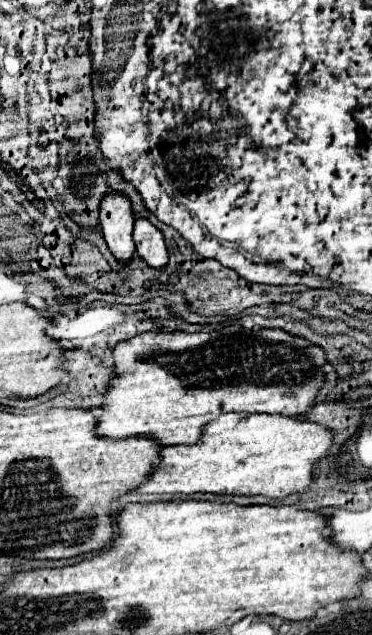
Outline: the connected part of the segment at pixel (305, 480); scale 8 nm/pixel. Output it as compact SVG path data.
M225 413L211 419L201 431L201 437L193 445L175 445L161 449L161 463L147 479L137 487L139 493L213 493L213 495L265 495L281 499L289 493L303 491L313 483L315 463L327 457L333 443L333 433L317 423L307 423L297 417L267 415L267 413Z

